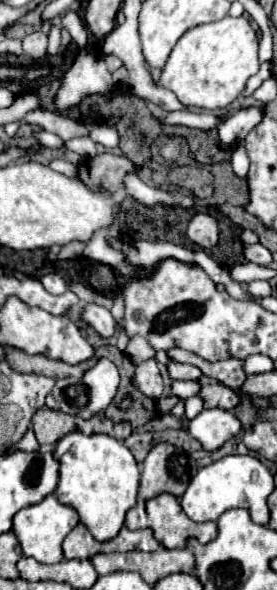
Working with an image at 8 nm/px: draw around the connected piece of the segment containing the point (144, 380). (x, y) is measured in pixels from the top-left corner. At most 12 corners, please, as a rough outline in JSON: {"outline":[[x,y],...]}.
{"outline":[[159,362],[135,364],[131,386],[147,398],[163,394]]}

